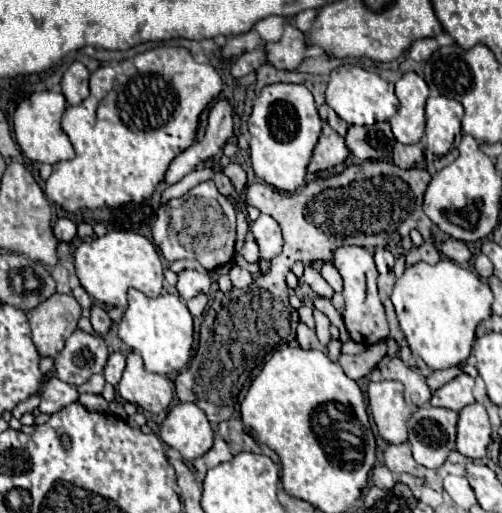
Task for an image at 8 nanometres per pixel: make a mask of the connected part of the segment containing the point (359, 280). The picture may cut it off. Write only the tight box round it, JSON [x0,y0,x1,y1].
[334,246,390,346]

